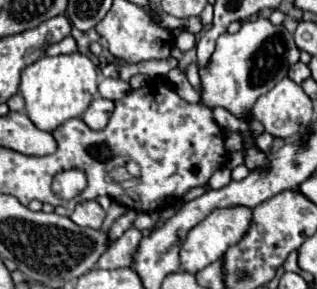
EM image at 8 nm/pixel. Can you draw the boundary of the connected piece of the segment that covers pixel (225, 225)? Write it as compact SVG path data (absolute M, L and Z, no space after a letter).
M238 205L232 209L216 209L212 211L202 223L198 223L186 237L182 251L180 251L180 261L182 261L182 269L190 271L190 273L198 273L204 267L208 267L210 263L218 261L232 245L240 243L240 239L248 233L252 225L252 209Z

